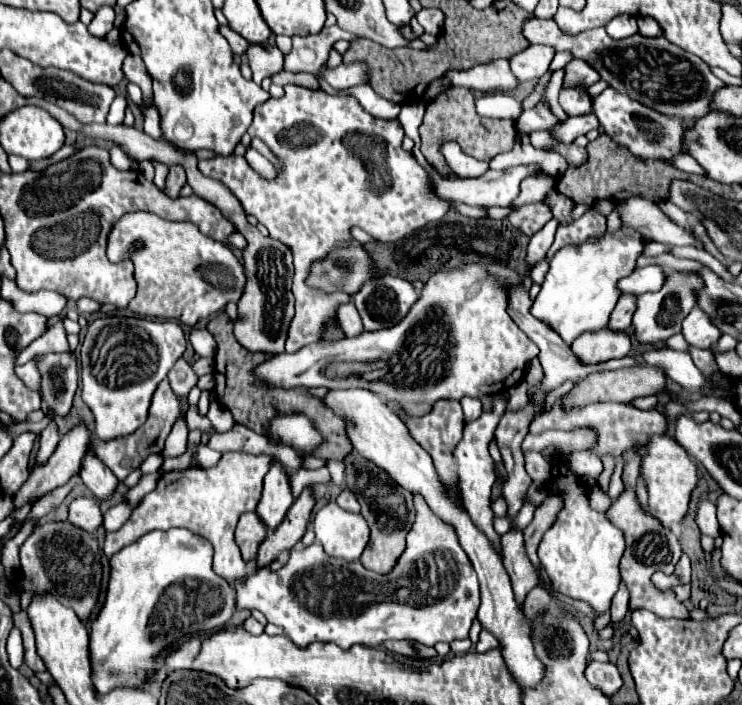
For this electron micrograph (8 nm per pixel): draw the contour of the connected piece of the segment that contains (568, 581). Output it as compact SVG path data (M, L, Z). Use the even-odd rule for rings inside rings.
M558 454L552 458L550 474L550 480L542 484L542 488L554 492L556 496L562 496L564 506L538 546L540 564L550 578L552 588L570 598L586 600L598 614L604 614L610 608L610 600L620 586L618 564L624 552L622 530L616 528L606 514L594 512L590 508L586 482L568 468L564 456Z

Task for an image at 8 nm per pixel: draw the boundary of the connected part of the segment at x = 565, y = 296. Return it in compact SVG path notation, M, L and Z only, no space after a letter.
M622 226L616 232L606 230L602 236L588 238L578 246L564 246L550 262L550 272L534 300L532 314L554 326L568 344L582 332L606 328L610 312L622 296L622 292L618 292L618 280L626 278L636 268L636 260L642 256L644 244L646 238L638 234L638 230Z

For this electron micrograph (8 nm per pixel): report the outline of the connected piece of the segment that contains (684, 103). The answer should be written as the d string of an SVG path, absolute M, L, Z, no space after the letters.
M536 16L526 20L522 24L522 30L530 44L548 44L554 46L558 52L570 50L574 58L582 58L588 64L592 64L600 72L600 78L606 80L612 88L666 116L706 116L710 110L714 90L724 86L724 82L710 72L706 62L668 42L664 36L646 38L642 34L634 34L616 42L606 34L604 28L594 28L580 34L564 34L552 18L544 20Z

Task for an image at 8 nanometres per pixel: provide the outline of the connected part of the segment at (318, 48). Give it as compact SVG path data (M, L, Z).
M337 24L324 27L314 36L294 36L294 48L290 54L284 56L284 70L290 72L312 72L316 74L318 68L328 60L328 52L334 44L334 40L352 40L356 36L342 32Z

